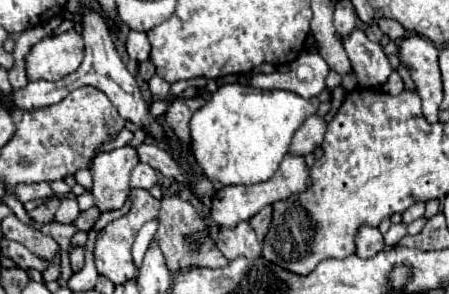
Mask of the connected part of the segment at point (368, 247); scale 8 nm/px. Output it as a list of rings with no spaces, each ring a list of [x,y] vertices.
[[[363,225],[357,235],[357,255],[361,259],[369,259],[369,257],[375,257],[383,249],[385,249],[385,243],[379,229]]]

